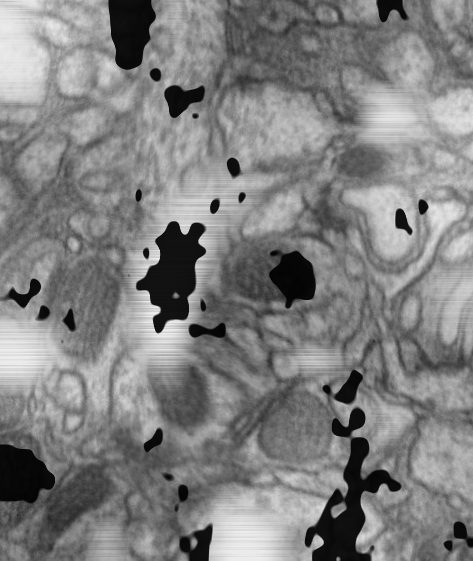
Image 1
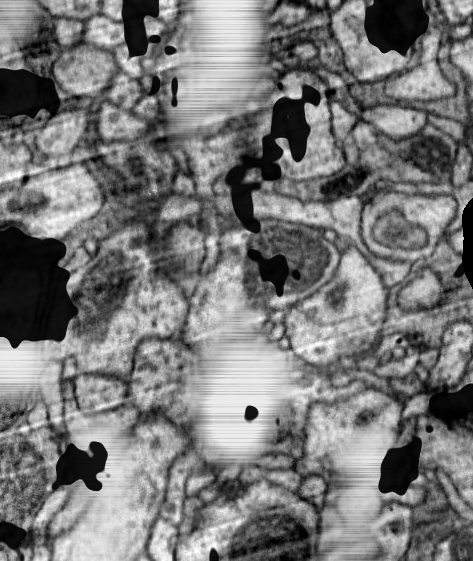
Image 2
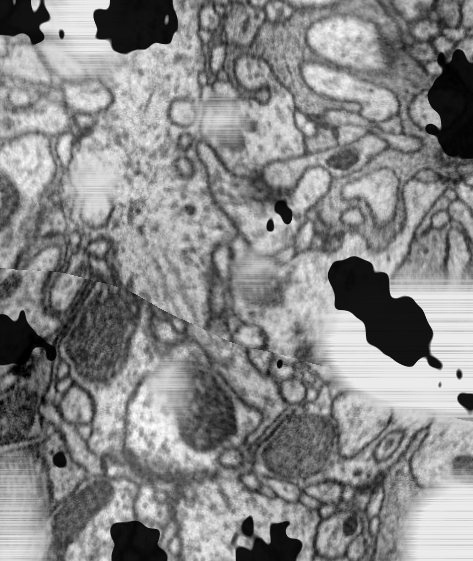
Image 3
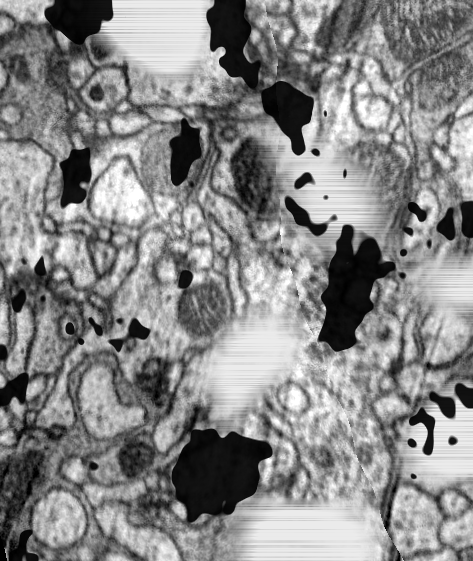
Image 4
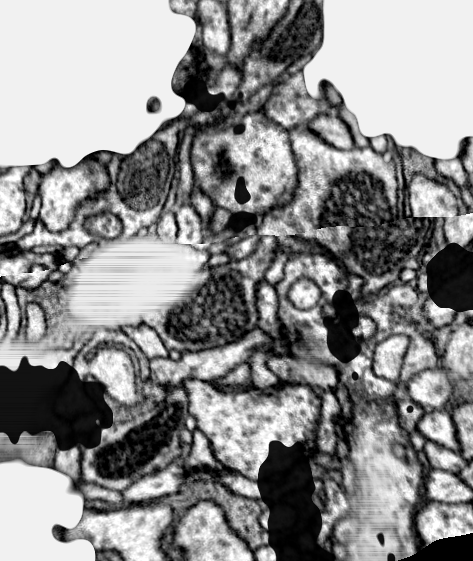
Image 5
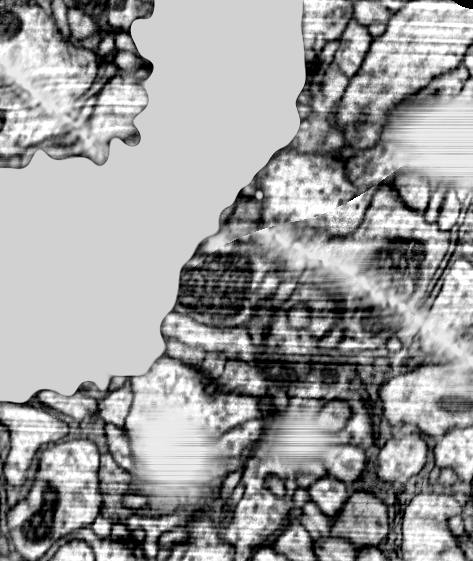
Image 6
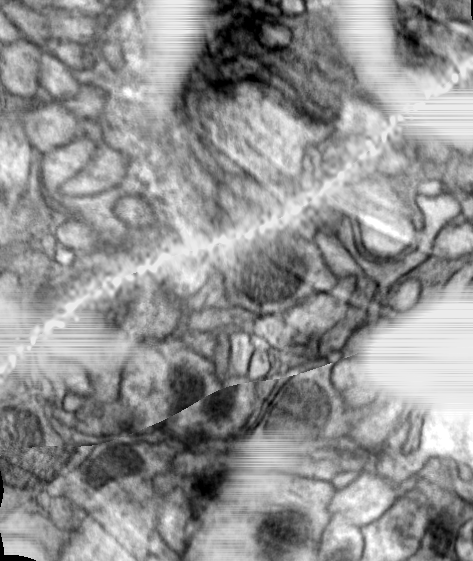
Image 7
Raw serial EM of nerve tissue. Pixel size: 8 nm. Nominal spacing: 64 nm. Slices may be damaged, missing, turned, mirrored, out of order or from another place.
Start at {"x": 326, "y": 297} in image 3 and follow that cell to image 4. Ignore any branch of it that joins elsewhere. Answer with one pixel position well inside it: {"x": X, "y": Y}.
{"x": 199, "y": 308}

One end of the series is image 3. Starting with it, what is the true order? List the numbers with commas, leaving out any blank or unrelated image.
3, 4, 1, 7, 5, 6, 2

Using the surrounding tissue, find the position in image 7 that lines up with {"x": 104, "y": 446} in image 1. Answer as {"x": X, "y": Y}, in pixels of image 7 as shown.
{"x": 104, "y": 428}

